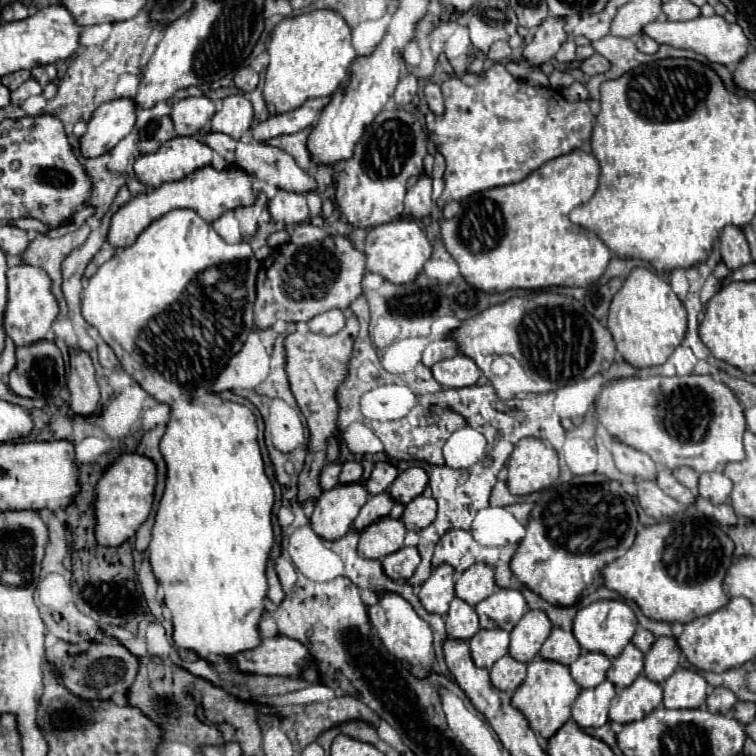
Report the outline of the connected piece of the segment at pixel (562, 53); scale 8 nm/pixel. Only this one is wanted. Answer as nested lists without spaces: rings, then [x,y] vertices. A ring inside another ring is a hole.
[[[568,39],[568,41],[560,47],[556,59],[570,63],[570,61],[574,61],[574,51],[576,51],[576,43],[574,43],[574,39]]]

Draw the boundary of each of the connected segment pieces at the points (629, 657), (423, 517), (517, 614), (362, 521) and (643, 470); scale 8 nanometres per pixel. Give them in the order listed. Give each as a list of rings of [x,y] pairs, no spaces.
[[[632,643],[624,647],[624,651],[612,661],[612,669],[608,669],[608,681],[616,685],[616,689],[624,689],[632,685],[632,681],[642,673],[644,669],[644,655],[640,649],[636,649]]]
[[[422,495],[406,503],[404,513],[400,517],[406,529],[412,529],[412,531],[428,527],[434,519],[436,519],[436,501],[432,497],[422,497]]]
[[[496,589],[488,599],[480,601],[476,607],[476,613],[480,617],[480,627],[500,627],[512,631],[514,625],[522,619],[522,615],[528,611],[528,605],[520,591],[514,589]]]
[[[378,493],[378,495],[370,495],[366,505],[360,509],[358,517],[354,519],[354,529],[362,531],[364,527],[368,527],[370,523],[386,517],[390,513],[394,505],[394,499],[388,493]]]
[[[612,441],[610,449],[612,449],[618,471],[622,471],[626,475],[632,475],[632,477],[650,479],[650,481],[656,479],[658,467],[646,453],[636,451],[636,449],[632,449],[632,447],[624,445],[624,443],[618,443],[618,441]]]

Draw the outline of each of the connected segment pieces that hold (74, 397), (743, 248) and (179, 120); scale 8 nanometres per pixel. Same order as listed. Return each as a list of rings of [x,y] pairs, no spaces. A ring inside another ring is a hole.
[[[70,349],[70,409],[78,415],[92,415],[100,401],[100,389],[94,377],[90,355],[80,349]]]
[[[726,227],[720,235],[720,253],[728,269],[740,269],[752,261],[750,247],[740,227]]]
[[[204,95],[176,101],[170,111],[176,135],[196,135],[204,125],[210,123],[214,111],[214,103]]]

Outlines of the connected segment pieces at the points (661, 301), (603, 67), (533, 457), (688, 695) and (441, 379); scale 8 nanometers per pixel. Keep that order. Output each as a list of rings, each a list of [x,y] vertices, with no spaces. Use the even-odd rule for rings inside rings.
[[[636,267],[612,299],[608,331],[612,333],[616,349],[632,367],[646,369],[662,365],[672,355],[672,351],[684,341],[686,309],[672,291],[672,287],[662,281],[662,276],[644,267]]]
[[[594,53],[590,59],[582,61],[580,69],[582,69],[582,73],[584,73],[584,75],[590,75],[590,77],[592,77],[592,75],[598,75],[598,73],[606,73],[606,71],[610,69],[610,61],[608,61],[608,59],[604,59],[602,55]]]
[[[526,437],[514,445],[506,469],[506,485],[512,495],[536,493],[558,479],[558,455],[544,441]]]
[[[678,669],[662,683],[666,709],[696,709],[706,701],[706,679],[692,669]]]
[[[458,353],[450,359],[438,361],[432,367],[432,375],[442,387],[456,387],[458,389],[458,387],[474,385],[482,373],[470,357]]]

